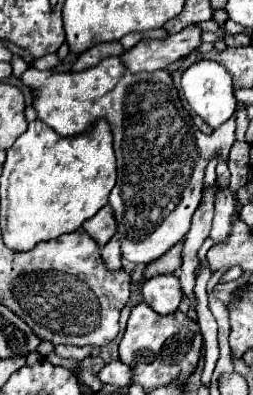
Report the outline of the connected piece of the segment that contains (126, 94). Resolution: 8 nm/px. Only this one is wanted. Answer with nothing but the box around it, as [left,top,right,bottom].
[21,57,236,263]

